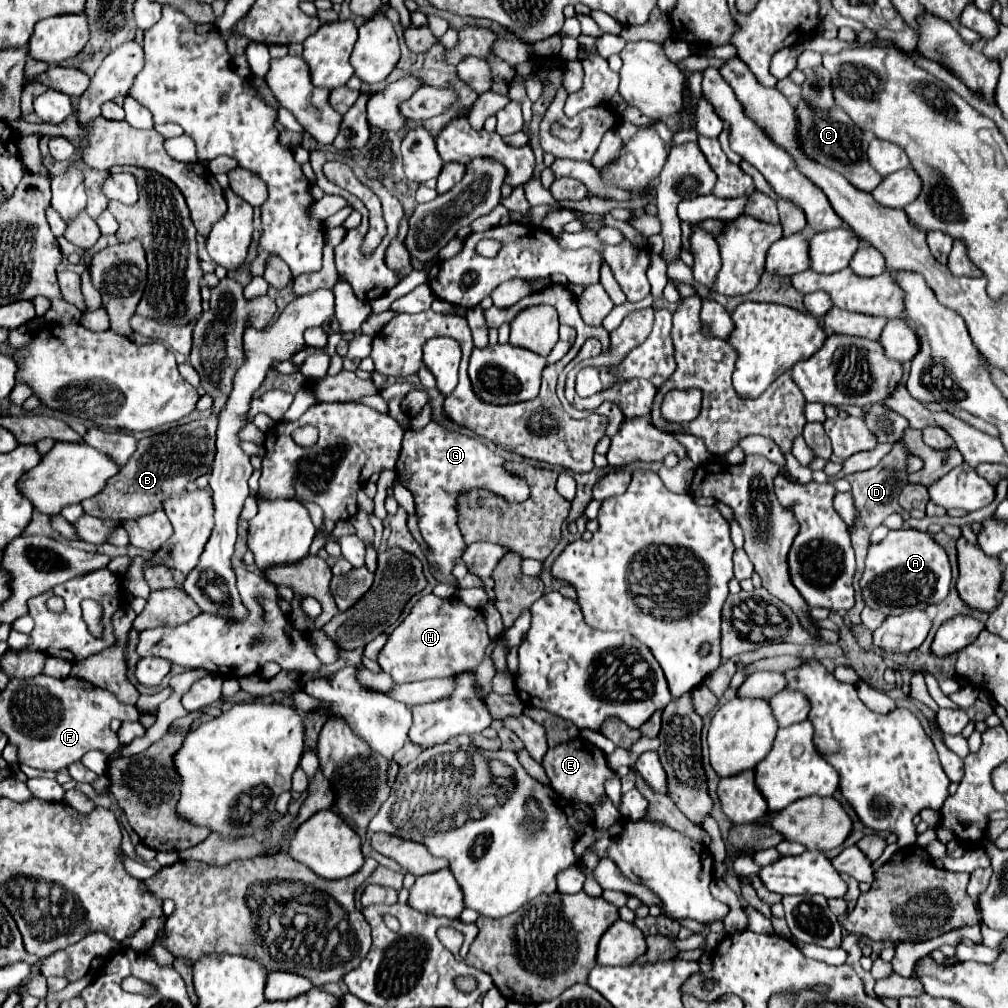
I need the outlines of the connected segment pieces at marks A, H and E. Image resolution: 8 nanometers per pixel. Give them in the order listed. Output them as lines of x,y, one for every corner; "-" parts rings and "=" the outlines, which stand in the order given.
918,529
890,531
880,543
872,543
864,561
860,579
862,601
866,607
882,611
884,615
900,615
904,611
926,609
940,603
950,589
950,561
946,551
926,533
=
430,593
421,597
410,615
388,635
378,663
394,683
402,685
432,677
450,677
458,671
474,671
482,663
488,645
490,637
478,609
466,607
456,597
440,598
=
576,739
560,743
554,749
548,749
542,767
546,769
546,775
548,775
554,791
572,803
586,803
586,805
600,803
606,795
604,783
608,779
620,779
618,773
608,767
606,755
596,745
592,745
588,741
576,743

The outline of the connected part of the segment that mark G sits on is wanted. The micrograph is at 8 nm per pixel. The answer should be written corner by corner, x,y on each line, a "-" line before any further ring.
428,423
424,429
420,431
406,431
404,439
402,439
402,451
400,451
400,459
396,463
396,471
400,473
402,483
408,487
408,477
410,477
410,491
414,493
414,501
416,501
416,515
418,515
418,527
420,533
424,537
424,541
428,543
428,547
432,549
428,555
428,563
430,563
430,573
434,575
436,581
440,583
450,583
448,577
452,575
454,569
454,561
460,559
466,543
458,531
456,525
456,497
462,491
470,491
470,489
490,489
492,493
502,495
508,501
524,501
528,497
528,485
524,479
508,475
502,471
502,463
504,459
498,457
496,453
492,453
480,439
476,437
468,437
462,433
452,433
442,429
438,423

